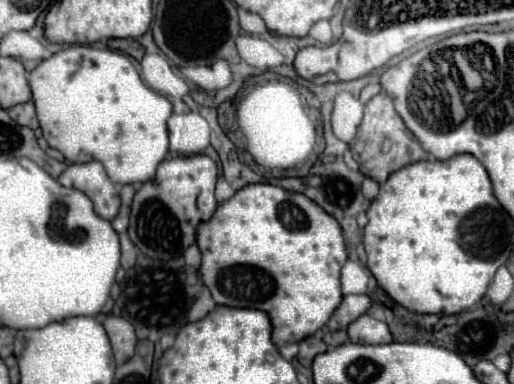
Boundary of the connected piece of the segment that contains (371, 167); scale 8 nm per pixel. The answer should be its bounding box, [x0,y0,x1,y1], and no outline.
[354,93,428,179]

